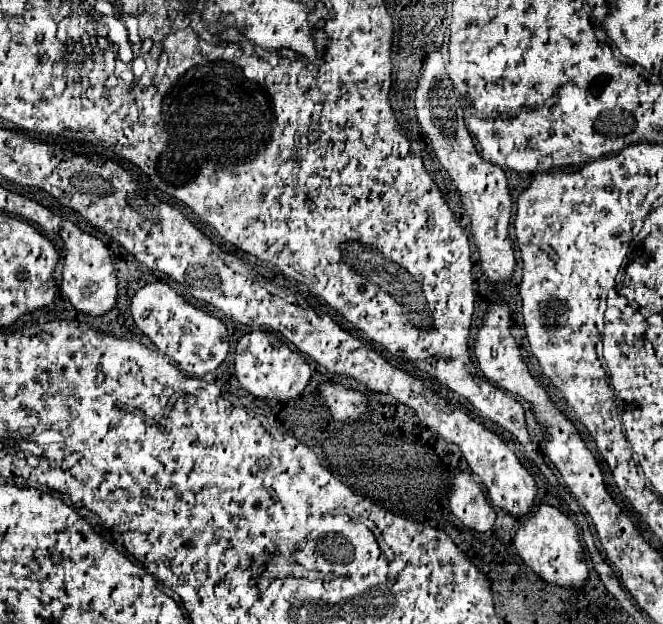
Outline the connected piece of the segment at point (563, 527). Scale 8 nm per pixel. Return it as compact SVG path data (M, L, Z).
M540 504L538 510L526 518L516 536L514 536L514 546L520 554L520 558L548 584L558 584L564 588L580 588L586 584L588 578L588 564L584 558L584 550L580 546L580 534L576 524L562 514L558 508Z

